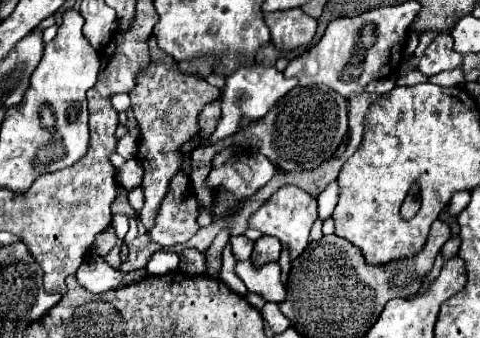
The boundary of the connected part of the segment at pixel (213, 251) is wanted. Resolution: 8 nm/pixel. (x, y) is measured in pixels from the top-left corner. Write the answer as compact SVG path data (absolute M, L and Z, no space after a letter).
M222 232L216 236L216 240L212 242L212 246L204 252L206 262L204 262L204 276L212 276L218 278L220 274L220 266L222 266L222 250L228 244L228 234Z

